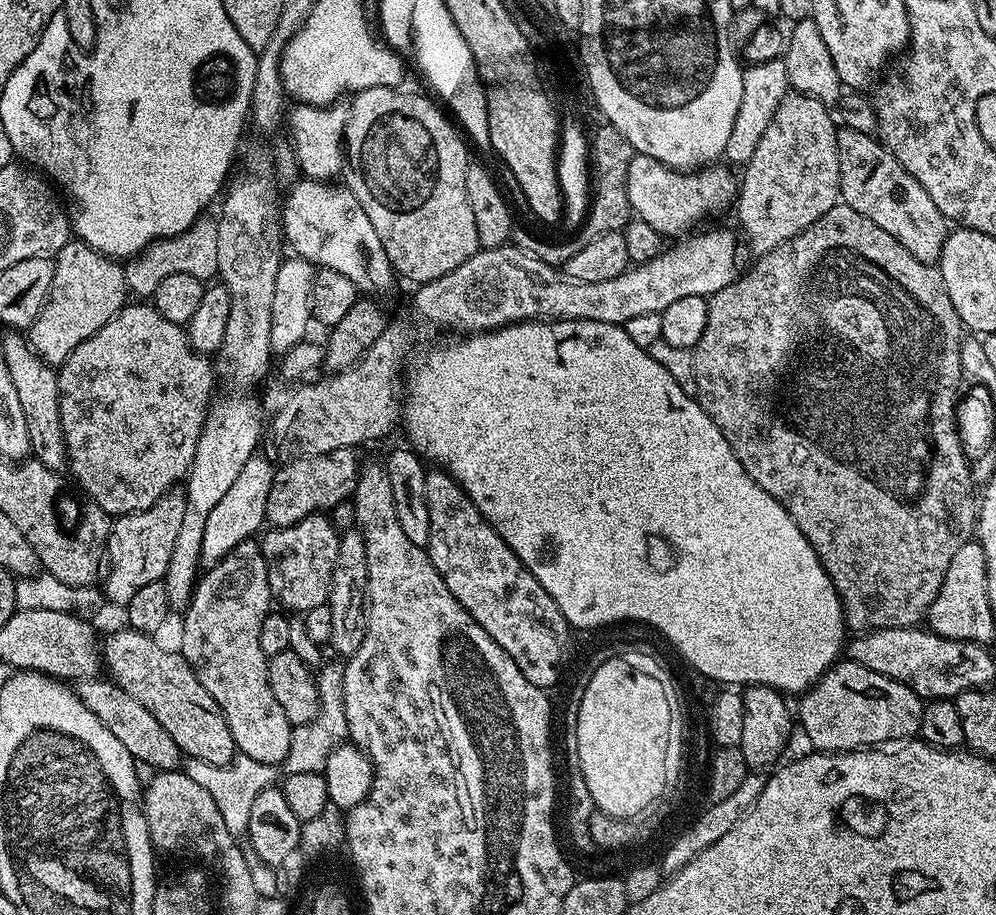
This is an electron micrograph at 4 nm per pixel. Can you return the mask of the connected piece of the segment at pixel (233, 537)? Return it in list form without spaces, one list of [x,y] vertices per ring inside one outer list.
[[[257,454],[242,466],[237,480],[230,486],[230,491],[218,501],[218,506],[210,513],[206,521],[206,530],[202,533],[201,565],[217,564],[223,556],[228,556],[234,546],[243,540],[253,539],[266,524],[266,498],[270,494],[274,464],[271,464],[263,454]]]

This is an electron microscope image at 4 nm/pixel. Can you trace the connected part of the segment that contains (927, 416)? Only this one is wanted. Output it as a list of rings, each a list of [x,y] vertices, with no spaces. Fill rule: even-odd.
[[[843,202],[826,210],[826,214],[822,214],[822,218],[818,218],[818,222],[814,222],[809,228],[802,230],[794,238],[790,238],[782,246],[775,248],[773,252],[759,257],[755,263],[756,265],[745,276],[743,273],[733,284],[718,290],[713,296],[707,297],[706,330],[702,330],[702,338],[698,338],[695,348],[691,349],[694,362],[694,381],[697,382],[694,399],[699,402],[704,413],[714,422],[714,426],[718,426],[718,430],[722,430],[722,438],[726,438],[726,442],[730,442],[730,450],[734,450],[738,462],[742,462],[746,474],[750,474],[750,478],[754,478],[754,482],[758,482],[758,486],[762,486],[762,490],[766,490],[766,494],[773,496],[788,511],[790,518],[794,518],[798,530],[802,530],[806,542],[810,542],[810,546],[814,546],[814,550],[820,555],[820,565],[826,570],[830,582],[834,582],[834,590],[844,607],[845,625],[856,634],[874,632],[877,628],[917,627],[927,617],[934,598],[938,598],[938,590],[942,590],[942,580],[946,578],[946,570],[950,567],[950,558],[954,558],[954,554],[958,554],[958,549],[967,540],[973,539],[978,515],[978,504],[974,496],[972,500],[972,472],[968,469],[970,461],[964,455],[956,429],[956,405],[962,396],[960,342],[966,335],[966,329],[958,318],[958,310],[954,310],[954,302],[950,302],[946,282],[942,282],[942,274],[936,264],[924,264],[918,258],[914,258],[914,254],[910,254],[910,250],[906,250],[906,246],[899,244],[893,236],[886,234],[886,230],[874,226],[874,222],[870,222],[870,218],[858,214],[858,210],[846,206]]]

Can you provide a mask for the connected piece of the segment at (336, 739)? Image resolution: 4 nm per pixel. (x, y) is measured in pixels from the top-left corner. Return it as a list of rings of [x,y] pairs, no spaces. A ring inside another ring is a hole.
[[[332,658],[329,664],[328,661],[321,663],[315,673],[320,709],[310,722],[293,727],[290,754],[286,761],[288,772],[323,772],[330,754],[334,754],[334,750],[348,740],[346,702],[344,701],[344,666],[343,659]]]

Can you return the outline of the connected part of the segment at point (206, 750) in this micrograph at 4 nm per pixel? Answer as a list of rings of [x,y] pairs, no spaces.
[[[127,626],[121,628],[121,632],[112,632],[102,640],[102,664],[112,683],[119,684],[122,690],[126,690],[126,694],[130,694],[130,698],[138,698],[138,702],[142,702],[142,706],[146,706],[146,710],[150,710],[154,718],[162,722],[162,730],[166,730],[166,734],[174,738],[181,753],[187,754],[191,759],[201,760],[214,766],[231,764],[238,755],[238,749],[230,734],[230,726],[226,726],[226,718],[214,702],[210,690],[206,690],[202,682],[198,682],[190,662],[186,662],[186,658],[179,650],[172,649],[171,652],[170,649],[163,648],[156,641],[155,635],[139,632]]]

